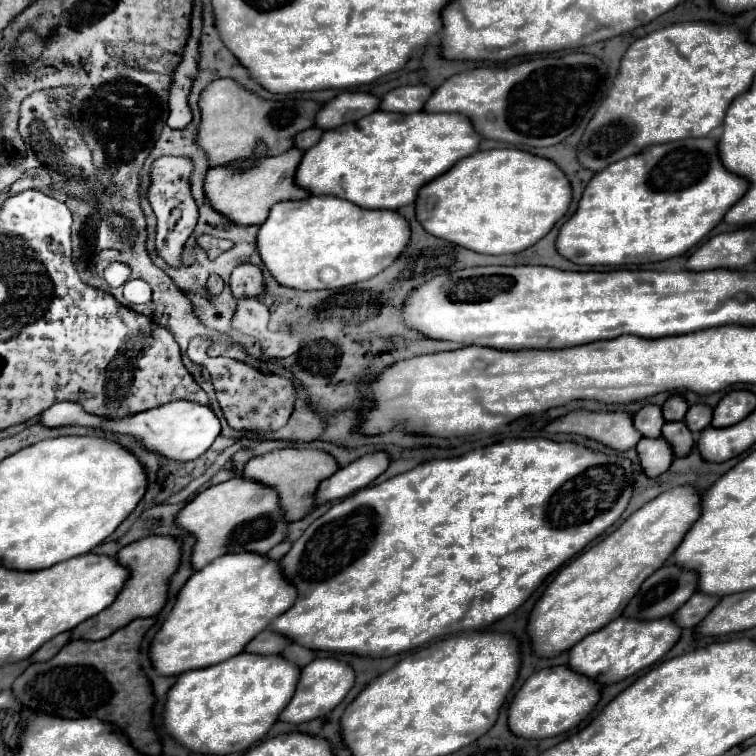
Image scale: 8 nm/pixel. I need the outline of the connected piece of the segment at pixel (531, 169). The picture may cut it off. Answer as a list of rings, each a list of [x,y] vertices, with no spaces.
[[[520,149],[476,151],[420,187],[416,219],[434,237],[464,249],[504,255],[520,253],[538,243],[572,201],[572,187],[566,175],[548,159]]]

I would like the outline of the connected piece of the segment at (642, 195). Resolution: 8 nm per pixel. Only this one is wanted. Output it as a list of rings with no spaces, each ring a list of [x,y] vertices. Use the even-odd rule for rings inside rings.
[[[712,137],[652,145],[590,179],[578,209],[560,227],[556,251],[576,265],[608,267],[678,257],[698,245],[746,189],[746,179],[722,167]]]

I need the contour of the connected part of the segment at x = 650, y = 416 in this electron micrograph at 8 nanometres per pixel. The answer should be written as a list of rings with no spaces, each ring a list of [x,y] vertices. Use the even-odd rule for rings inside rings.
[[[646,405],[634,415],[634,427],[642,437],[658,439],[662,425],[664,425],[664,417],[658,405]]]

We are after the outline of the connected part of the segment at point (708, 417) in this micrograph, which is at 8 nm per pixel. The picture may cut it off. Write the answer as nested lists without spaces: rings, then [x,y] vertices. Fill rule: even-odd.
[[[692,405],[684,417],[684,423],[686,427],[692,431],[692,433],[700,433],[702,429],[706,429],[712,421],[712,407],[708,405]]]

